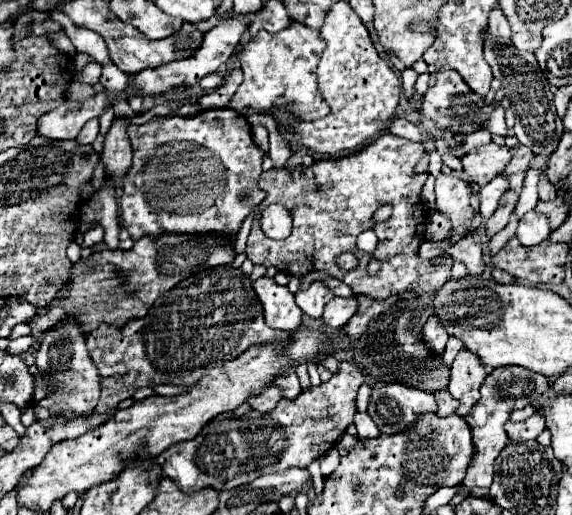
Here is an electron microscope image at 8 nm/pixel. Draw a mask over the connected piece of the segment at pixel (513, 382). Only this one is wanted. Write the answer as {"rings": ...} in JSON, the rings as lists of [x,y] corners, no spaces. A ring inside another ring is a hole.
{"rings":[[[511,365],[511,367],[499,367],[493,369],[483,387],[481,387],[481,401],[475,403],[471,413],[465,417],[471,435],[473,435],[473,459],[467,467],[467,475],[463,479],[463,487],[489,487],[493,479],[493,463],[495,457],[501,453],[501,449],[509,443],[507,433],[503,431],[503,425],[507,423],[511,409],[521,409],[525,405],[535,405],[535,399],[541,397],[541,393],[549,387],[549,379],[535,375],[523,367]]]}

